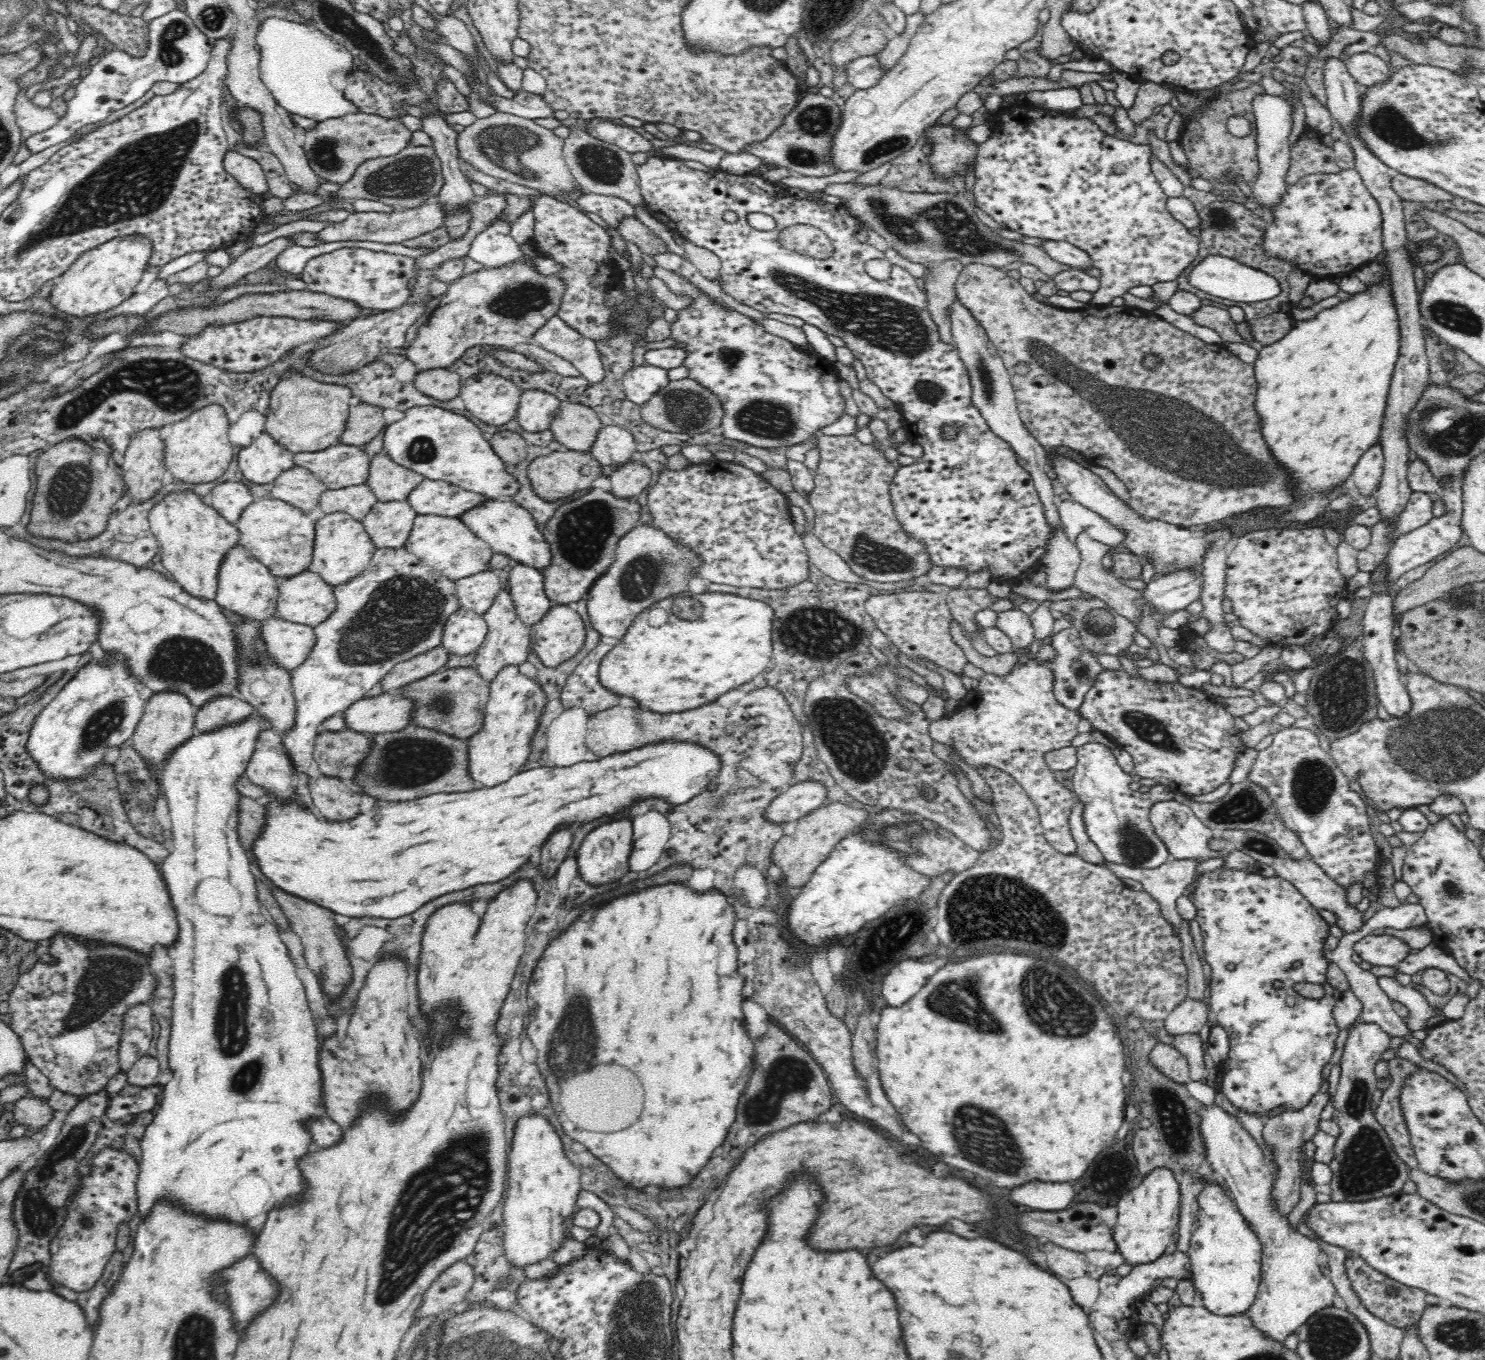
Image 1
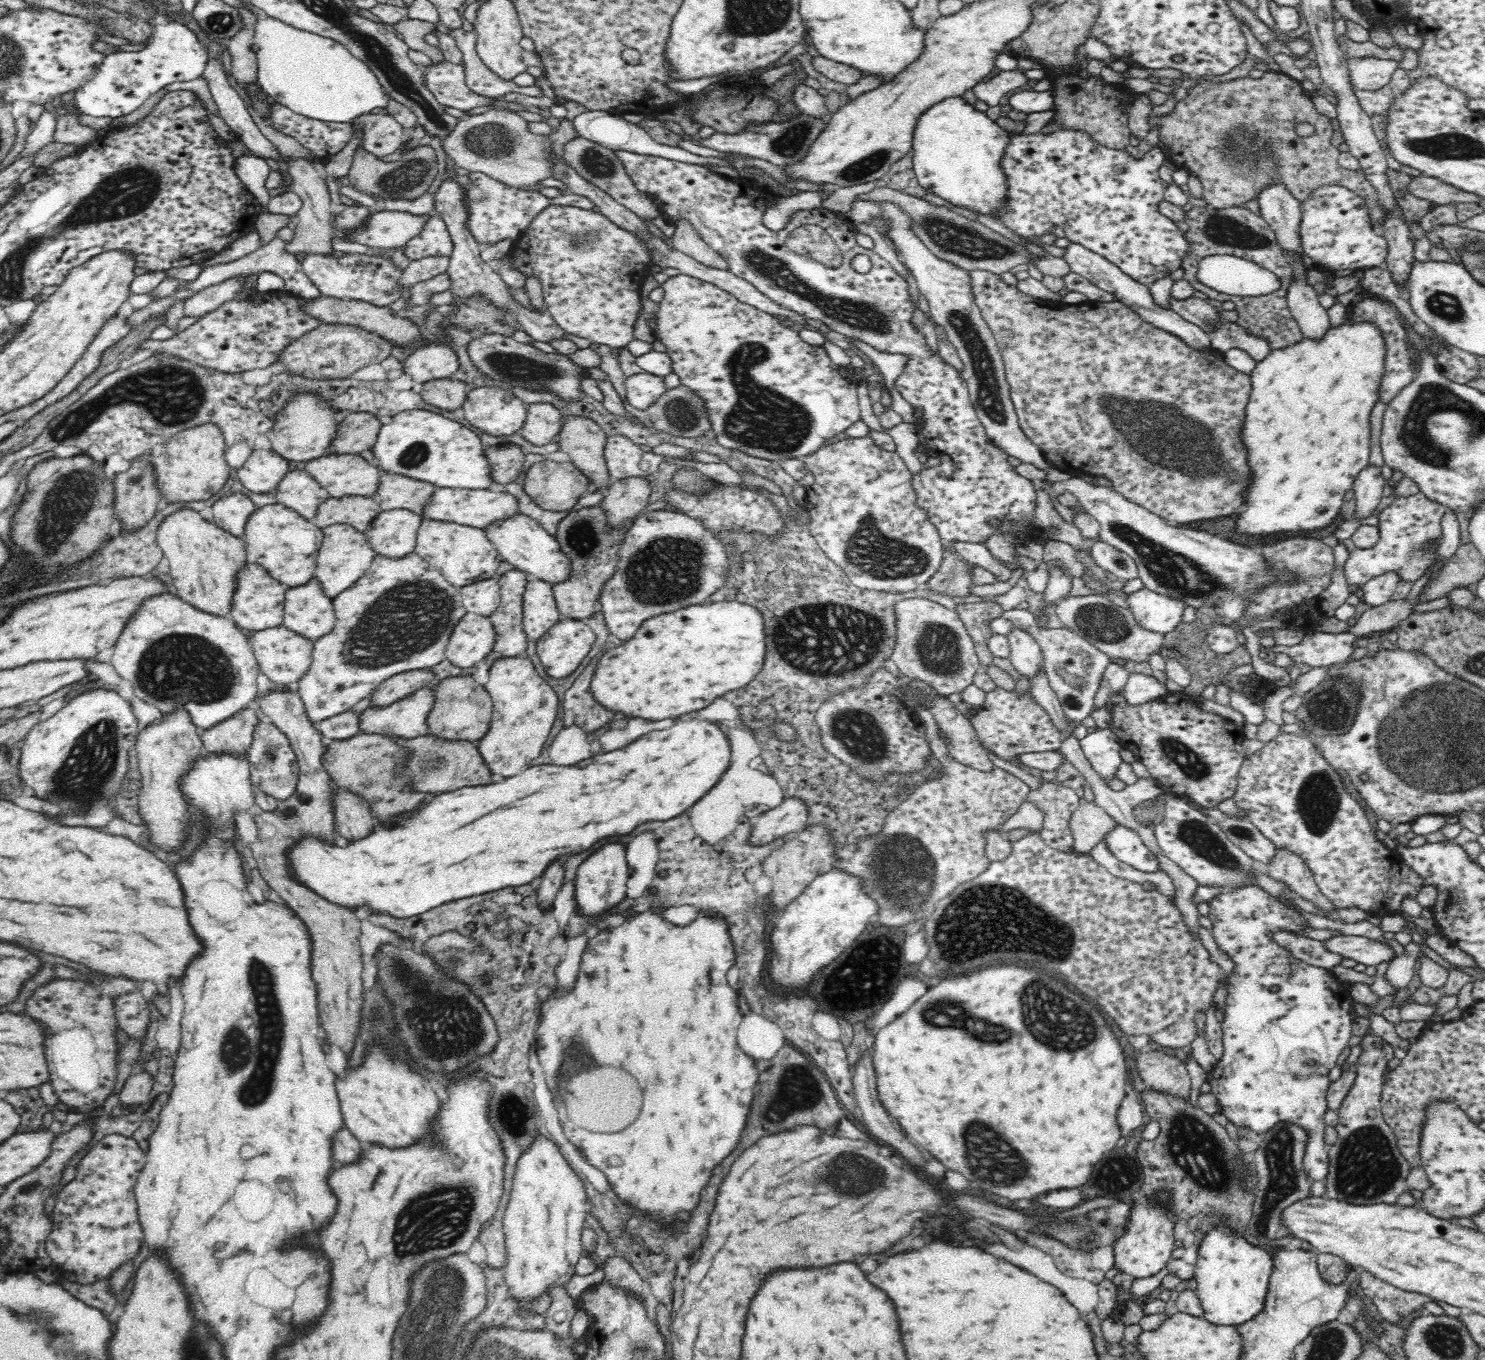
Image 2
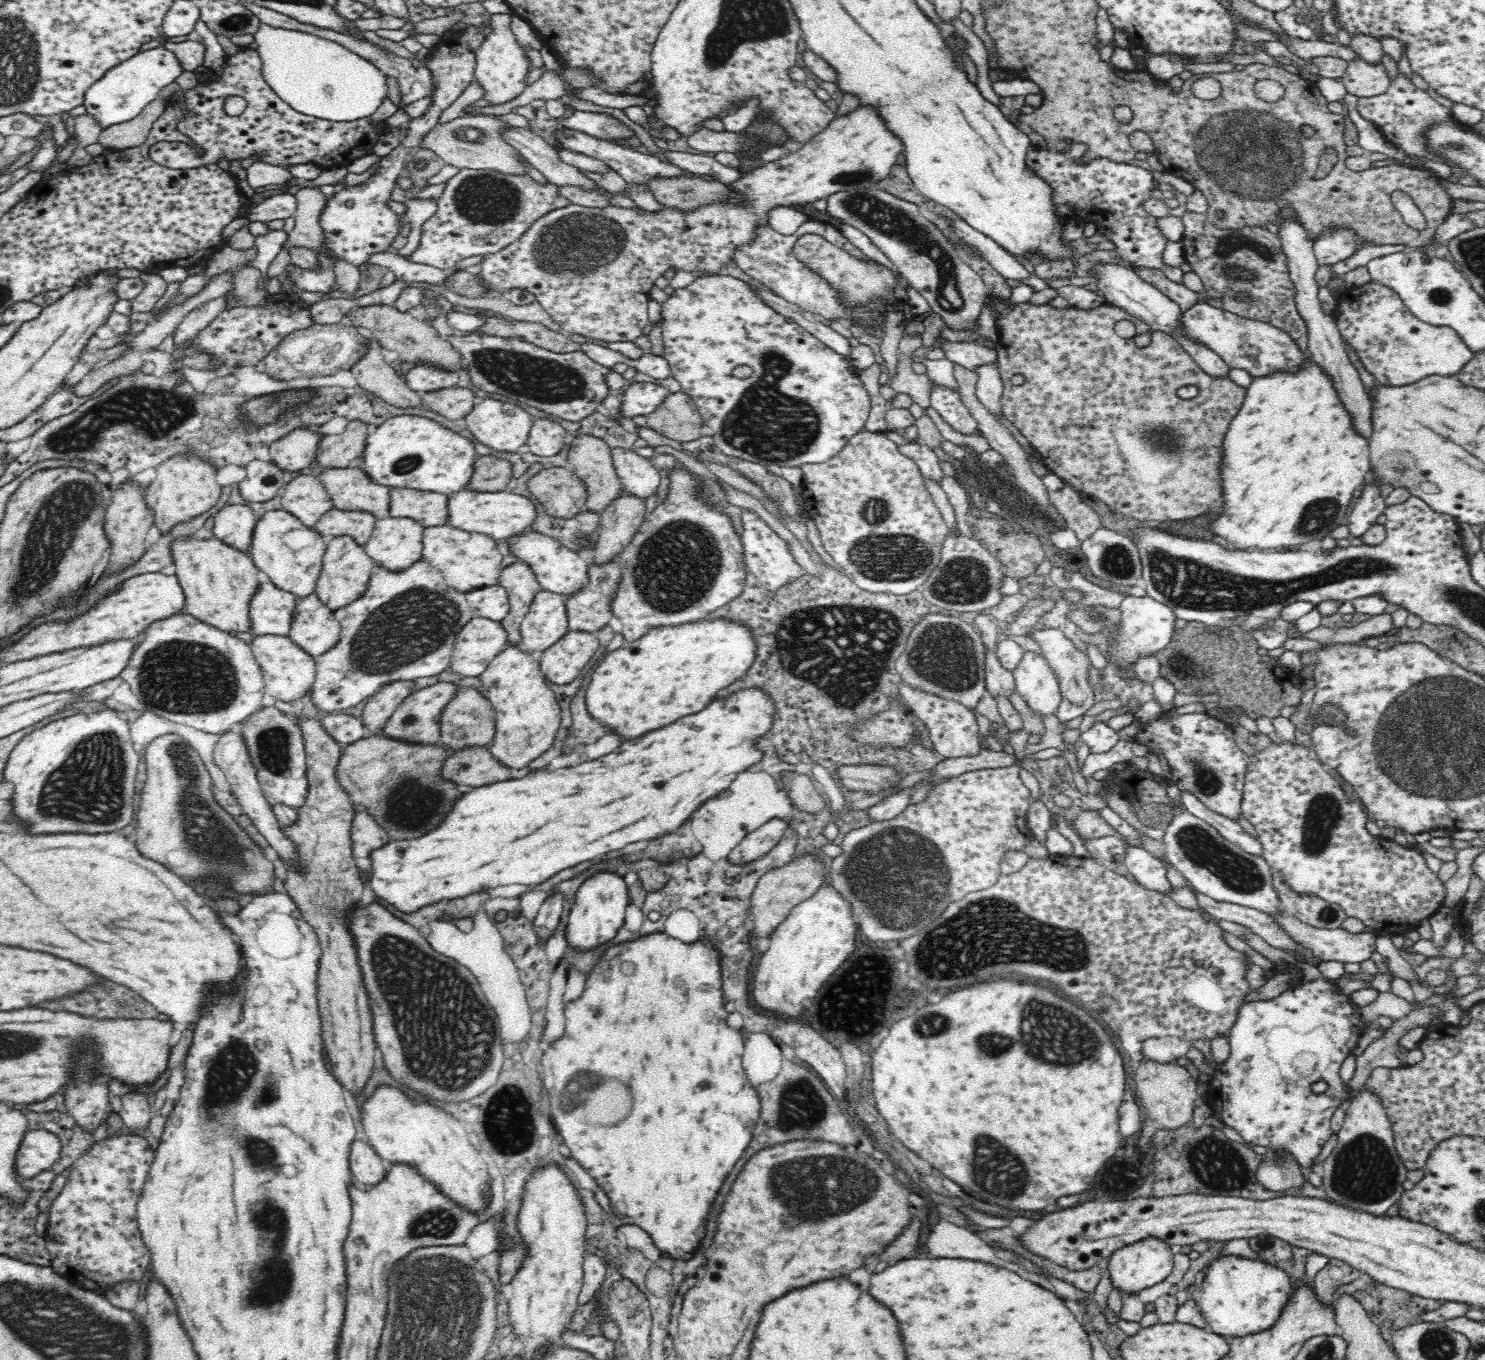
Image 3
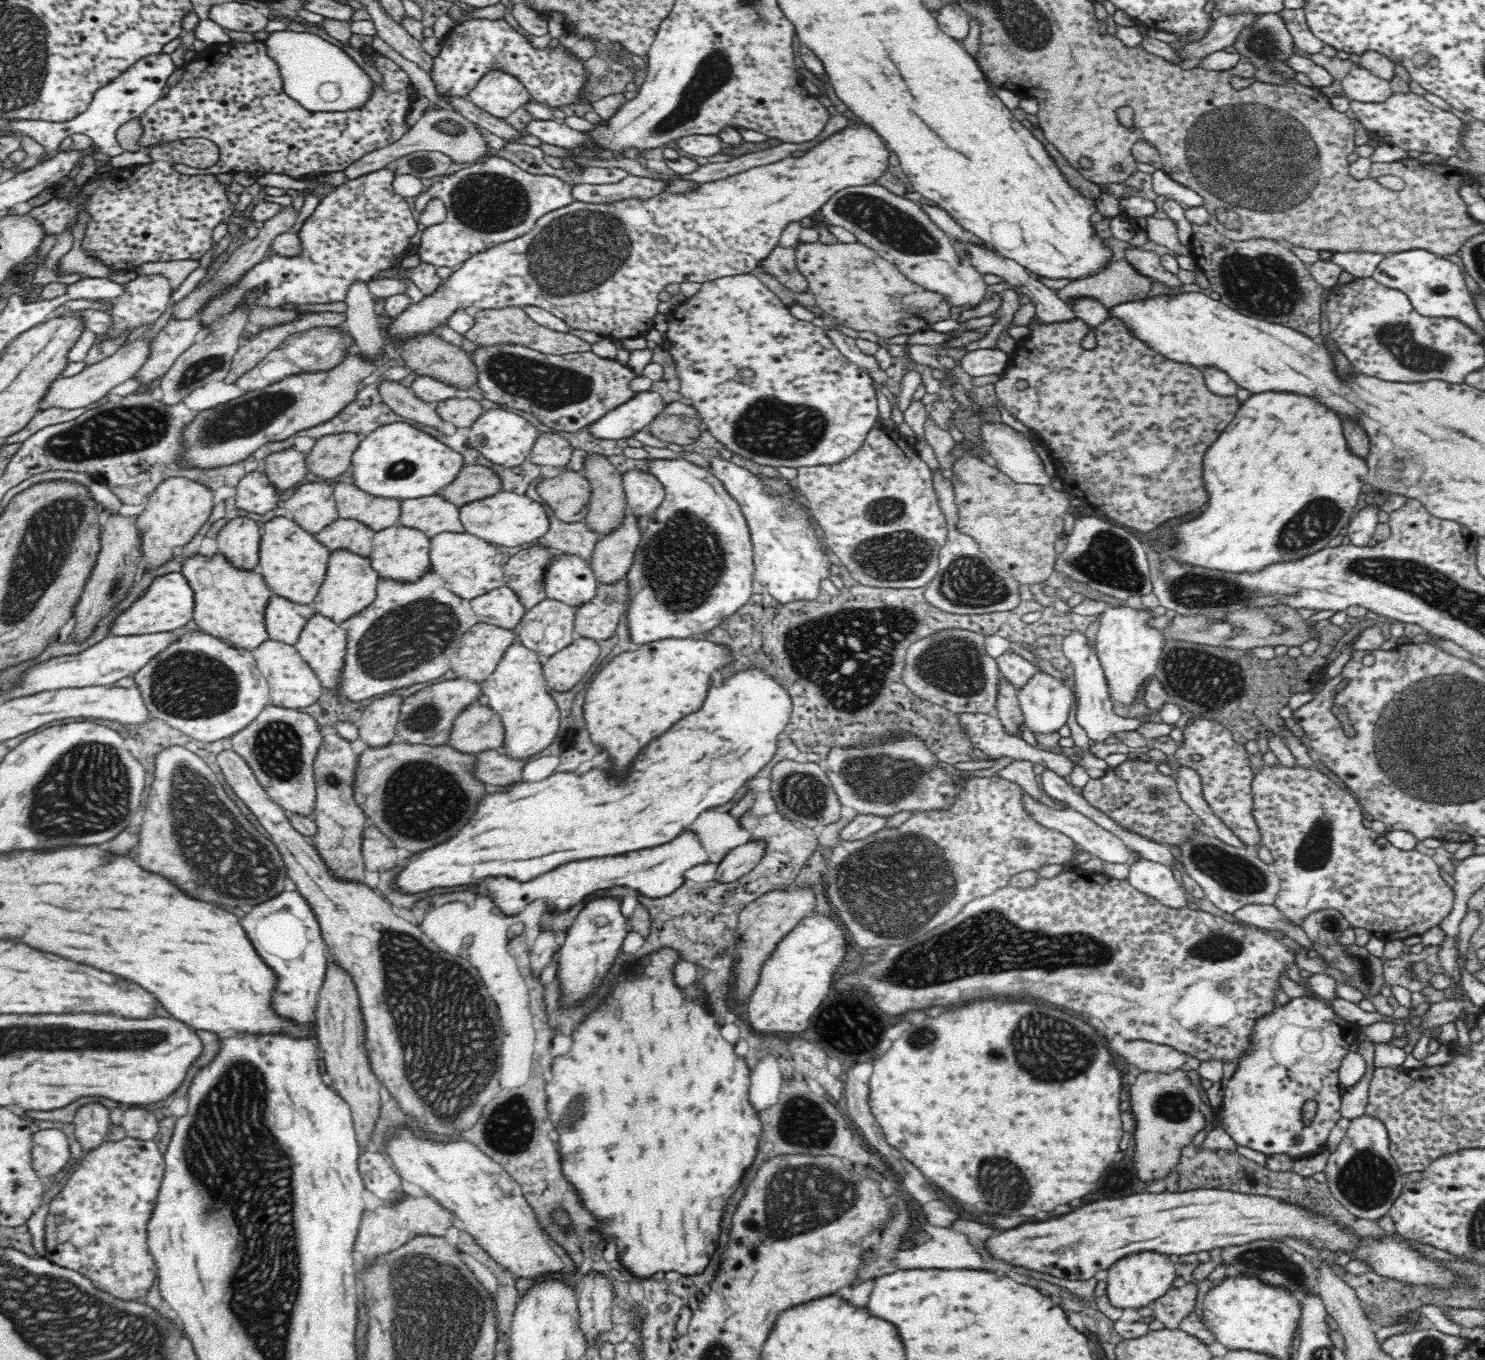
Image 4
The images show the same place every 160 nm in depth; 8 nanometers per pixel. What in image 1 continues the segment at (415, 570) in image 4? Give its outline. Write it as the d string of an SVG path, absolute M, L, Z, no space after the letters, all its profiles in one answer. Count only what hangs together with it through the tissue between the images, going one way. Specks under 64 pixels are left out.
M406 500L376 501L361 521L377 548L404 547L417 513Z

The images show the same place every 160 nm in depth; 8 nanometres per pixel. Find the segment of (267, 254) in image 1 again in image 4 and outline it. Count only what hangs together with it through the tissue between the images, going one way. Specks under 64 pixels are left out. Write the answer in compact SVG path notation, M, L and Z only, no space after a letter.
M198 317L186 320L170 319L151 342L151 355L136 374L140 382L148 384L163 376L174 361L196 342L196 334L203 327L203 322Z

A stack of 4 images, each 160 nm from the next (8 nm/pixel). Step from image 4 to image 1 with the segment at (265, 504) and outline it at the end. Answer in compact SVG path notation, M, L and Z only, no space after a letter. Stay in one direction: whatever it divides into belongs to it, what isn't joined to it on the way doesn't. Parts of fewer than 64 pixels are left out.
M266 432L238 449L238 466L242 474L256 484L274 482L280 473L294 465L293 452Z

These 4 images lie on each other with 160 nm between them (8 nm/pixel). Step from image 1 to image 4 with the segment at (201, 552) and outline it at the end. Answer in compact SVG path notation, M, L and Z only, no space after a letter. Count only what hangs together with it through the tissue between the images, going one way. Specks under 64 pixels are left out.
M218 550L212 556L194 554L183 562L181 573L194 593L192 618L198 628L250 651L269 639L264 625L264 610L272 592L258 570L236 568Z

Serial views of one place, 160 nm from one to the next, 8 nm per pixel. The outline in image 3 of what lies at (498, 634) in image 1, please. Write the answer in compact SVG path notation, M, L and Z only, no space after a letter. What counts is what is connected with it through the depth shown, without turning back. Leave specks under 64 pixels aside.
M521 562L503 568L498 584L508 593L508 614L500 621L506 631L506 644L520 646L521 622L528 614L532 598L541 589L540 583L528 564Z

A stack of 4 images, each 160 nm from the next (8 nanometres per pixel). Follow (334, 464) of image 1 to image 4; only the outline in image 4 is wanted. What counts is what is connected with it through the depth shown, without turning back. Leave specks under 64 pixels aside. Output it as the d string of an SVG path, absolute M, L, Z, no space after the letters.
M339 480L331 486L339 518L363 522L375 532L399 523L399 499L368 494L354 486L352 480Z

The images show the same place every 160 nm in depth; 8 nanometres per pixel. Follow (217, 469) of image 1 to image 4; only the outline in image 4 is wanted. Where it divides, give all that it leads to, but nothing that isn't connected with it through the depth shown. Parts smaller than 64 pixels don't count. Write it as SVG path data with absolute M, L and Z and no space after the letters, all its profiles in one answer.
M178 476L164 478L149 494L146 507L137 517L144 558L141 569L156 568L172 560L172 556L184 544L188 544L200 526L208 521L213 507L212 490L204 486L204 483Z

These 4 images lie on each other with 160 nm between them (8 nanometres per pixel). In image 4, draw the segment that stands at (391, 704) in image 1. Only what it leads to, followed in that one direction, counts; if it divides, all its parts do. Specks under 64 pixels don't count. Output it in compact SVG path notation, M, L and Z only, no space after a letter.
M443 677L440 682L427 686L403 700L396 726L396 741L432 747L447 745L453 720L460 710L481 699L482 689L479 683L470 679Z

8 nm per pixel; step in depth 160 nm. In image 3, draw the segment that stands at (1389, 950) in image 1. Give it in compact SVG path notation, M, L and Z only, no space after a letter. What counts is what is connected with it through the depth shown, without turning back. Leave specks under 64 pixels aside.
M1292 914L1276 915L1277 922L1283 926L1296 942L1307 948L1314 956L1324 960L1338 960L1345 964L1370 959L1376 951L1375 936L1372 933L1350 933L1344 929L1316 928L1302 922Z

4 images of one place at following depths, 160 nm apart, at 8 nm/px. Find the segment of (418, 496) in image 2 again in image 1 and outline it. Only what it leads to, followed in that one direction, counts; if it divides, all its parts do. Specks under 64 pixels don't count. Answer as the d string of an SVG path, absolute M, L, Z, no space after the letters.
M384 451L370 457L366 483L374 491L377 500L406 501L406 496L412 488L416 488L416 484L420 484L420 480L424 480L421 474L396 464Z

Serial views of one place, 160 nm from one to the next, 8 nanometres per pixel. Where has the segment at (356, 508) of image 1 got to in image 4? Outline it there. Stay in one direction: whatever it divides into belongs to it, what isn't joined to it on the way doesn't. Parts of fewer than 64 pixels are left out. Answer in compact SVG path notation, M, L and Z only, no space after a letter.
M338 518L316 532L315 537L330 551L346 549L368 557L372 550L374 530L363 522Z

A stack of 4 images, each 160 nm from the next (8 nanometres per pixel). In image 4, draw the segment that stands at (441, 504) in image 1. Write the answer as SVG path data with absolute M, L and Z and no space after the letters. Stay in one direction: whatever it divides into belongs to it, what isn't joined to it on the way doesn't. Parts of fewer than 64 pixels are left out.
M500 491L490 497L480 498L458 506L459 518L464 531L483 538L493 545L519 547L524 542L532 542L548 532L550 522L542 504L528 496L515 492Z

